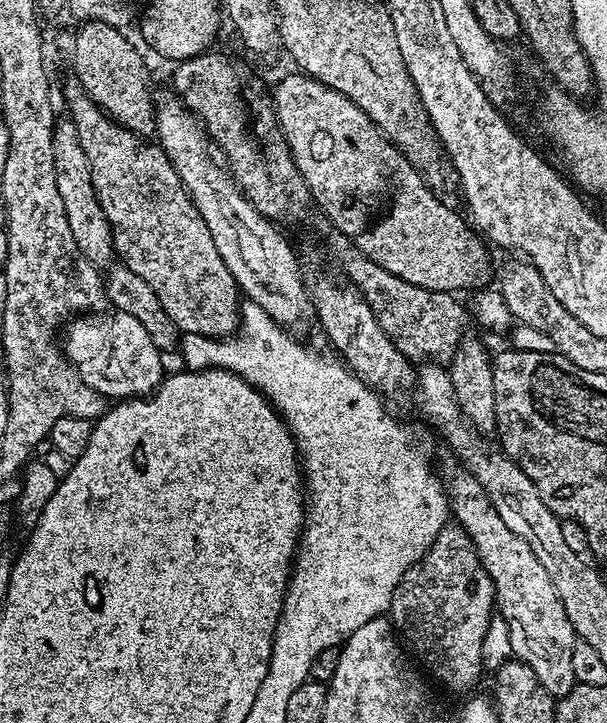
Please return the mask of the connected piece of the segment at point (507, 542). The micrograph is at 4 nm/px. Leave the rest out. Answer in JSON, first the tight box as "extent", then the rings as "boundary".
{"extent":[451,478,577,698],"boundary":[[[465,478],[456,484],[456,489],[451,489],[451,499],[454,501],[454,516],[457,516],[459,527],[463,528],[472,540],[482,566],[488,572],[492,585],[496,588],[496,603],[498,616],[504,619],[508,627],[508,644],[513,648],[515,659],[528,665],[532,673],[536,675],[536,683],[544,692],[553,698],[568,696],[577,684],[574,678],[574,669],[570,663],[570,654],[574,654],[574,646],[577,642],[577,634],[567,618],[566,610],[555,592],[553,573],[543,569],[542,562],[536,556],[533,545],[527,539],[515,536],[508,529],[508,524],[496,513],[496,508],[491,504],[485,490],[471,479]]]}

